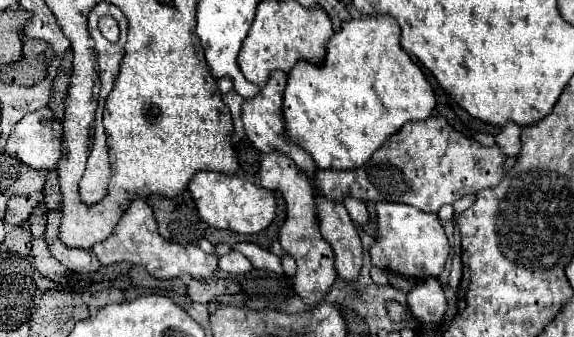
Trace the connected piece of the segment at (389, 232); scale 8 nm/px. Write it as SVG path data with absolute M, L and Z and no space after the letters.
M378 202L376 204L378 218L378 238L370 248L372 264L386 272L412 276L416 280L424 276L438 276L446 264L450 254L450 242L444 234L444 228L436 214L418 210L400 202Z

